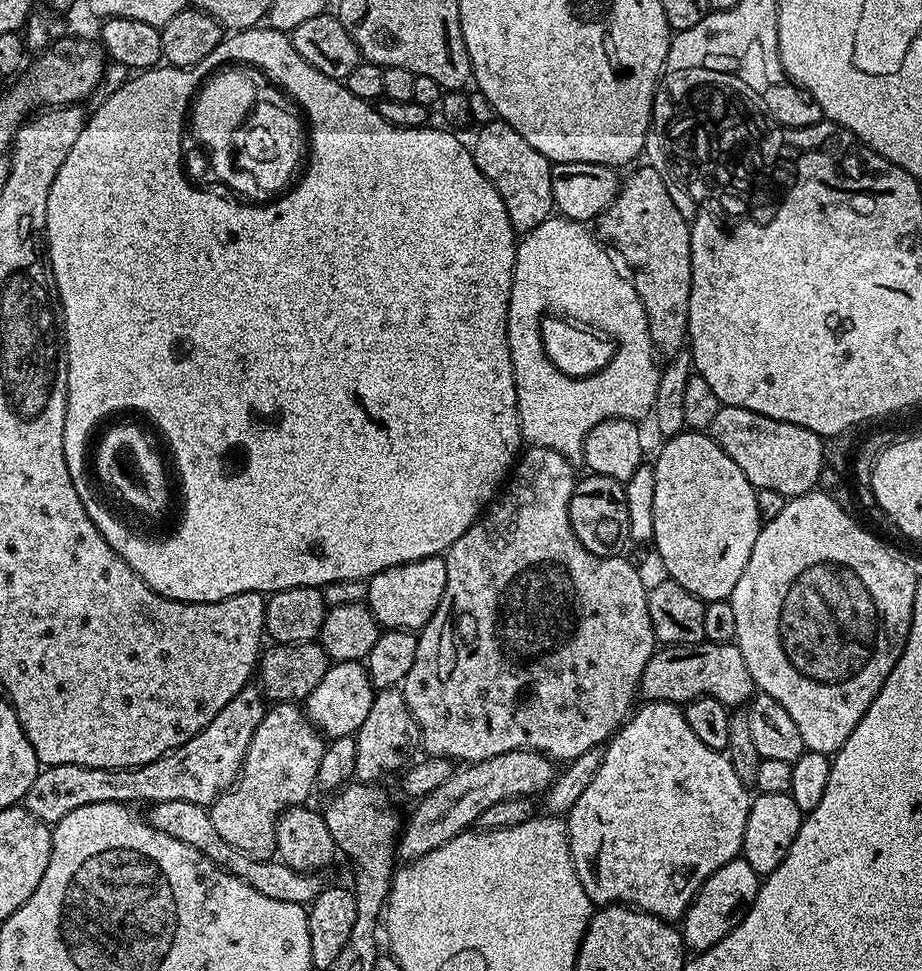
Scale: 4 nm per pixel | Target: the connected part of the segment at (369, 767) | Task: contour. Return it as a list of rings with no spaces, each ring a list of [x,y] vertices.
[[[399,687],[377,691],[370,706],[370,714],[366,714],[366,722],[362,722],[355,738],[358,746],[355,775],[357,781],[383,781],[383,776],[396,771],[399,773],[413,759],[412,751],[421,743],[420,727],[416,724],[414,714],[410,714],[410,706],[406,706],[406,698]]]

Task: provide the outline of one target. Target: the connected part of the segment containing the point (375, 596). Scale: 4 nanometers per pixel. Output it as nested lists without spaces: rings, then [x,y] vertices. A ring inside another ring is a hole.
[[[443,555],[390,566],[368,581],[366,603],[381,629],[419,633],[430,622],[446,590],[446,562]]]

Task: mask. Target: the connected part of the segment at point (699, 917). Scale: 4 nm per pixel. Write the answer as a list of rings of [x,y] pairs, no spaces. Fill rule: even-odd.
[[[743,858],[726,862],[726,866],[714,870],[714,874],[710,874],[710,878],[702,882],[692,899],[692,905],[684,911],[682,935],[685,949],[689,953],[699,954],[722,942],[722,938],[726,938],[726,934],[730,934],[730,930],[734,930],[734,926],[738,926],[738,922],[742,922],[742,918],[750,910],[761,883],[761,877],[757,876],[750,862]]]

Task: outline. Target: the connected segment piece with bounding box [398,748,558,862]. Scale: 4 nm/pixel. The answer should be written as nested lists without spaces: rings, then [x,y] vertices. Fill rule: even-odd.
[[[529,748],[510,750],[461,768],[464,769],[453,771],[452,776],[438,786],[438,790],[426,794],[413,807],[416,809],[412,817],[406,820],[398,837],[398,852],[405,861],[411,862],[422,854],[430,854],[430,850],[438,850],[438,846],[450,842],[450,838],[469,831],[482,810],[494,806],[494,802],[515,796],[532,798],[535,792],[536,795],[543,794],[552,785],[558,771],[552,757],[543,752],[532,752]]]

